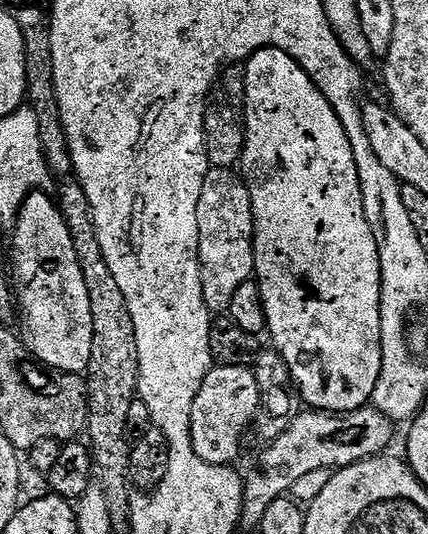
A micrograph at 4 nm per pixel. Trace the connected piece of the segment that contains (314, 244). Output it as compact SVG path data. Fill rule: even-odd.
M268 46L265 50L259 50L251 58L243 63L244 71L246 72L246 92L242 99L244 105L244 114L242 110L242 126L244 131L244 152L240 155L238 163L239 169L242 171L242 177L248 184L248 191L252 197L252 211L254 212L254 220L256 221L256 234L252 237L254 244L254 252L256 253L256 268L254 278L259 283L261 290L261 300L264 302L265 316L267 318L267 329L272 334L274 346L280 351L282 357L285 358L288 364L288 373L291 381L296 381L296 386L300 389L300 394L304 397L303 405L313 410L356 410L359 406L366 406L371 403L372 393L374 392L374 384L378 384L378 372L382 372L382 316L380 315L380 257L378 256L378 244L374 232L368 223L368 217L364 211L364 197L362 196L362 188L360 187L360 173L356 167L356 154L352 151L352 145L348 139L346 128L342 128L342 120L338 120L338 116L334 112L334 108L330 104L330 100L320 91L315 80L304 71L303 67L292 58L291 54L286 50L280 50L276 46Z

